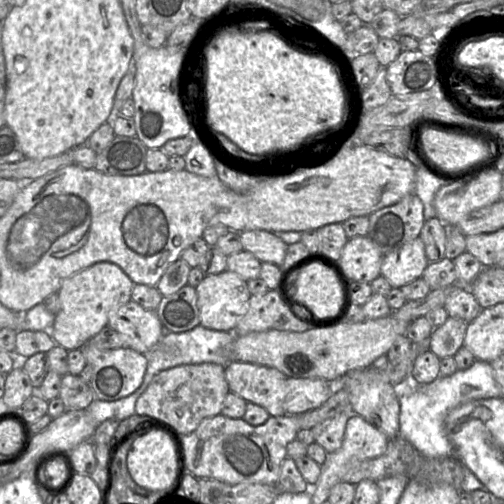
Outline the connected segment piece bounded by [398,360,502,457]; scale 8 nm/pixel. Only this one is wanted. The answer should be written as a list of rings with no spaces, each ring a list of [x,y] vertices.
[[[475,360],[466,370],[448,377],[438,377],[429,384],[418,386],[411,394],[399,397],[399,435],[427,457],[454,456],[453,446],[446,435],[445,418],[455,407],[480,399],[502,397],[489,362]]]

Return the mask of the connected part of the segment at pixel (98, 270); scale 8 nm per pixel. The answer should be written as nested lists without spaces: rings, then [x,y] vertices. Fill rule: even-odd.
[[[98,262],[63,281],[58,293],[60,309],[50,328],[56,344],[67,351],[81,349],[88,341],[108,326],[110,314],[131,300],[134,283],[116,264]]]

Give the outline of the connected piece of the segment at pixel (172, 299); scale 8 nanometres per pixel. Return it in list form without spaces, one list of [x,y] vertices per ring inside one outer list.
[[[187,284],[176,293],[163,296],[155,312],[165,332],[192,330],[200,325],[196,289]]]

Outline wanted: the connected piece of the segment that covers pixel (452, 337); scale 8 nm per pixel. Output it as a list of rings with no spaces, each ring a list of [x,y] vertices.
[[[448,317],[442,326],[434,328],[431,333],[429,351],[439,359],[453,357],[463,346],[467,325],[461,319]]]

